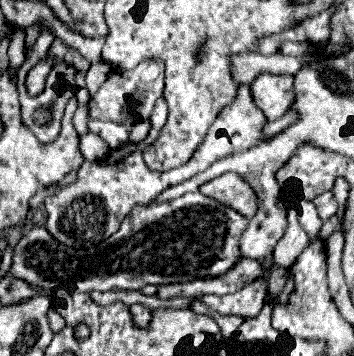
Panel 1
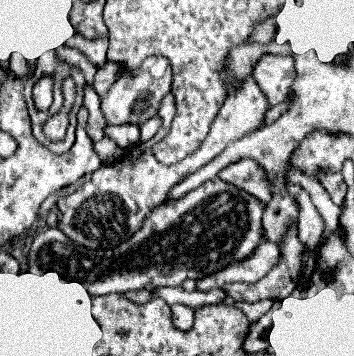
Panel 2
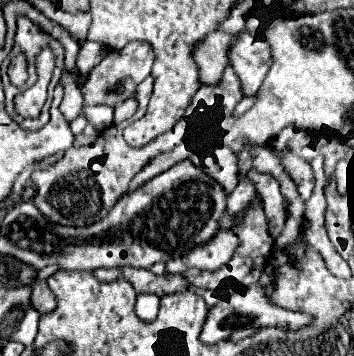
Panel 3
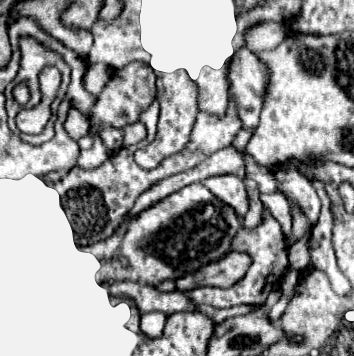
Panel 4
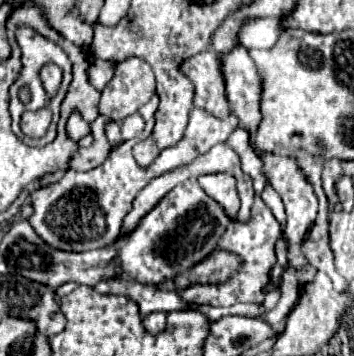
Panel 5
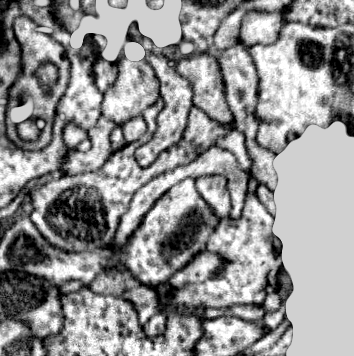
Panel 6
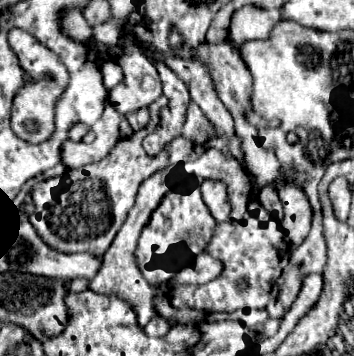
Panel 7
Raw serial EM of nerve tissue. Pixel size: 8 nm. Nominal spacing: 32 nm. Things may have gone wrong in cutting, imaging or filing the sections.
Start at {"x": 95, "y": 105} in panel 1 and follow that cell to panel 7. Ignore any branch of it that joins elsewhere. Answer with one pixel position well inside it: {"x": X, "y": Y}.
{"x": 143, "y": 86}

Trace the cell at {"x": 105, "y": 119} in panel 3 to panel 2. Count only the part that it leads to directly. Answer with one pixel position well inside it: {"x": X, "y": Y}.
{"x": 127, "y": 136}

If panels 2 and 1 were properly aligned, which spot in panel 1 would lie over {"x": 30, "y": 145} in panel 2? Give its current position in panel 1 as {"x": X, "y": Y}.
{"x": 15, "y": 131}

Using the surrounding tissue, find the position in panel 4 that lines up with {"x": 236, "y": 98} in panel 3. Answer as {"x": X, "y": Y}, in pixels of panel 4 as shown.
{"x": 239, "y": 124}

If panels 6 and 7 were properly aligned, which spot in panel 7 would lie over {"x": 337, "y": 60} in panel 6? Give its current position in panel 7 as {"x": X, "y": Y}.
{"x": 337, "y": 62}

